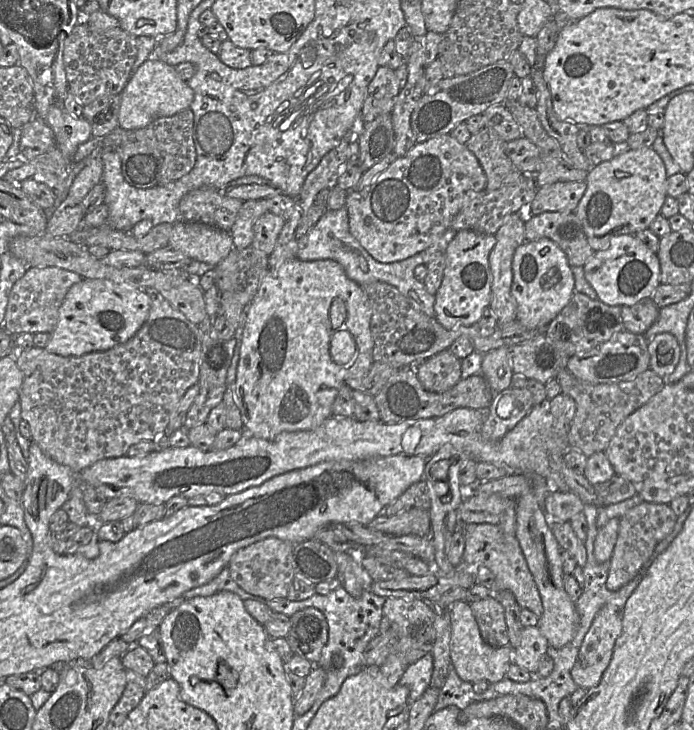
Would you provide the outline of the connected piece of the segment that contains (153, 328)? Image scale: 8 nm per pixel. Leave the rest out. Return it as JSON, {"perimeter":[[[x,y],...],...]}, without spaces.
{"perimeter":[[[151,287],[138,289],[145,291],[150,296],[151,308],[145,323],[127,342],[106,351],[91,352],[79,357],[61,356],[50,353],[45,348],[36,346],[19,350],[15,355],[17,366],[23,374],[19,399],[21,404],[21,418],[30,426],[32,441],[34,441],[48,457],[59,464],[71,468],[77,474],[80,474],[83,470],[89,468],[99,460],[125,456],[133,444],[143,440],[153,441],[162,433],[166,432],[171,415],[181,398],[191,386],[199,381],[201,336],[198,325],[191,322],[182,312],[175,309],[158,290]]]}

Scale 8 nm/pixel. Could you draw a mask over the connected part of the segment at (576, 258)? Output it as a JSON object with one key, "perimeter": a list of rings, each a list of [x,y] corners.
{"perimeter":[[[543,212],[525,222],[526,241],[548,238],[566,254],[571,267],[584,266],[595,251],[591,248],[575,212]]]}

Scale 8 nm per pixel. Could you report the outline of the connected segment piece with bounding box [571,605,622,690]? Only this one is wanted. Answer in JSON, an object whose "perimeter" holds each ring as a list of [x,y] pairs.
{"perimeter":[[[604,605],[587,631],[571,671],[579,687],[589,690],[600,683],[621,632],[622,612],[612,605]]]}

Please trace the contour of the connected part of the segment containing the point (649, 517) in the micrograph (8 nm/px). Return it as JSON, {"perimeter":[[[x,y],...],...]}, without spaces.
{"perimeter":[[[642,502],[620,518],[614,558],[606,582],[610,591],[621,589],[639,574],[653,556],[658,543],[673,531],[677,517],[668,504]]]}

